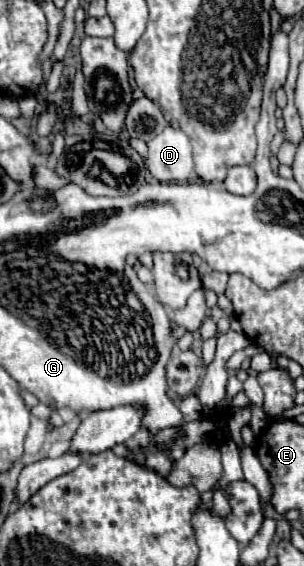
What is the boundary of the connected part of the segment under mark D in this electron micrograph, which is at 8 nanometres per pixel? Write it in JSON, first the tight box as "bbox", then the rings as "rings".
{"bbox":[147,125,193,183],"rings":[[[167,125],[151,143],[147,153],[147,169],[157,181],[185,183],[193,177],[193,153],[187,135]]]}

